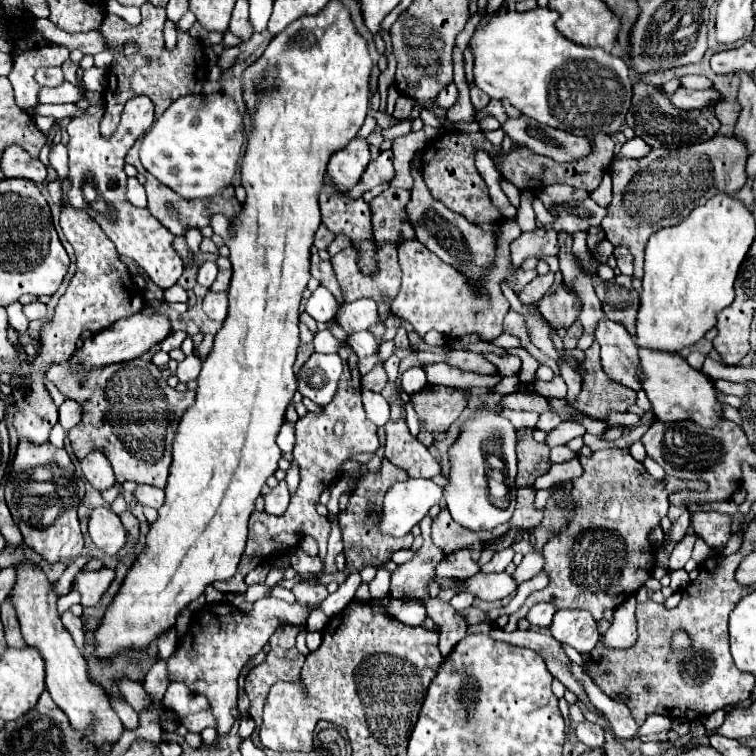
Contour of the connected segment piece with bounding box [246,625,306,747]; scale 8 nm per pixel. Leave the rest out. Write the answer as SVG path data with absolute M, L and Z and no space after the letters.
M306 625L278 627L274 635L270 637L270 651L266 661L254 667L246 679L246 695L250 699L250 717L256 721L256 733L252 735L252 741L256 747L262 747L258 739L258 729L262 723L264 699L270 687L278 681L286 681L286 669L296 669L302 665L302 661L298 659L304 659L304 655L296 649L296 637L304 629Z

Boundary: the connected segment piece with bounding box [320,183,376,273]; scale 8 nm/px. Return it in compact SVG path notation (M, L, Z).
M324 183L320 193L320 209L322 209L322 223L338 233L346 233L352 237L352 243L360 249L360 267L366 273L376 271L374 261L374 243L372 243L372 223L370 223L370 207L356 199L352 201L346 195L334 193L330 183Z

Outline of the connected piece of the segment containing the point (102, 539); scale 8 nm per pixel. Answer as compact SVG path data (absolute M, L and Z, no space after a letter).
M96 507L90 511L88 533L94 545L108 555L116 555L126 545L126 531L120 517L106 507Z

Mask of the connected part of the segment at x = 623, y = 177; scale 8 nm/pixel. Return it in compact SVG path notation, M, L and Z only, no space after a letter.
M720 135L688 149L652 149L642 159L614 159L610 165L614 197L602 221L602 229L612 245L630 247L634 255L634 277L642 277L648 237L662 227L680 223L696 205L706 203L710 197L738 191L746 183L746 159L748 151L740 139Z

